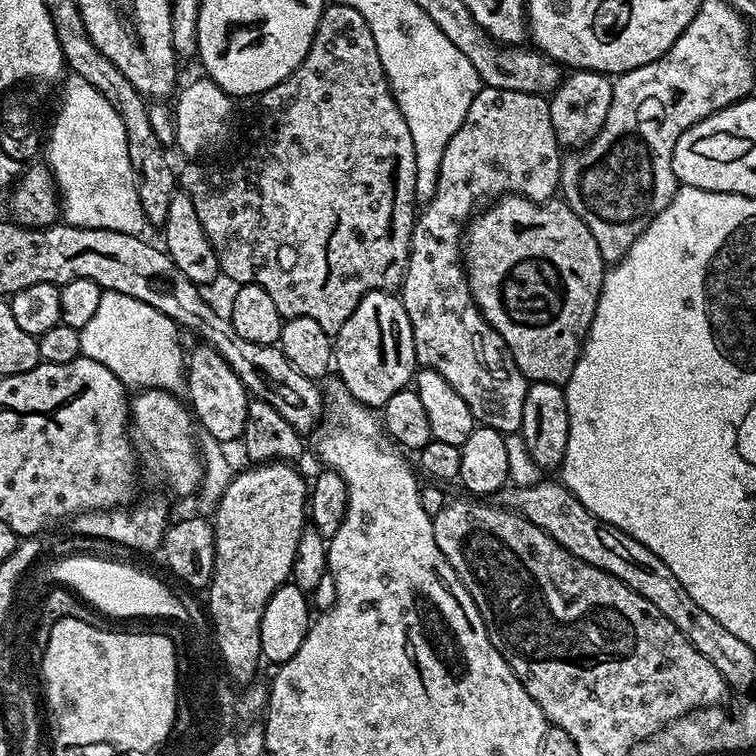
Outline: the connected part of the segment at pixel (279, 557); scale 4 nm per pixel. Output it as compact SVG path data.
M273 462L248 466L245 472L237 471L232 477L226 494L218 502L214 513L216 529L216 557L212 582L206 589L208 612L212 615L211 631L223 645L226 658L226 670L234 678L247 680L250 674L256 676L260 655L260 627L262 610L270 602L270 594L278 590L281 584L289 583L294 566L294 550L298 550L298 538L306 527L306 509L310 504L310 484L300 477L300 472L288 462Z

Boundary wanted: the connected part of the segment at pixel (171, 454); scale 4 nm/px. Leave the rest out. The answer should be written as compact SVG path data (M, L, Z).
M161 388L137 391L130 400L130 435L143 475L145 472L153 476L176 496L191 497L199 489L202 461L198 451L198 432L189 405L177 393Z

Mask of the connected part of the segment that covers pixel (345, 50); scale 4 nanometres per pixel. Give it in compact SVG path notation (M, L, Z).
M332 2L325 7L320 21L316 27L316 37L312 39L310 50L306 54L306 58L296 69L291 72L286 79L278 82L270 90L261 92L258 97L260 109L256 112L254 123L260 127L260 188L252 188L246 190L246 194L234 192L238 190L236 186L228 182L218 184L218 188L222 186L226 194L218 194L218 196L226 196L224 202L198 202L200 208L194 208L198 213L198 218L202 218L202 230L206 230L206 238L210 242L210 246L214 246L214 254L220 263L221 273L226 277L229 276L233 280L233 285L257 284L262 286L262 290L266 290L266 294L270 294L270 299L274 301L274 306L278 306L281 316L293 320L294 318L314 318L314 322L318 322L318 326L322 326L322 330L326 330L329 334L335 334L340 331L340 327L346 322L346 318L350 318L350 314L354 314L354 310L358 306L358 302L362 302L362 298L371 292L390 292L395 293L400 285L404 282L404 271L408 268L408 255L410 254L410 238L412 237L412 225L416 223L418 215L418 201L416 199L416 159L414 158L414 146L410 138L410 130L406 126L406 118L402 118L402 110L398 110L396 100L392 96L392 87L388 84L386 74L382 70L382 58L378 58L378 46L374 46L374 34L370 34L370 26L366 26L366 18L362 18L362 14L358 14L358 10L350 10L350 6L342 6L338 2Z

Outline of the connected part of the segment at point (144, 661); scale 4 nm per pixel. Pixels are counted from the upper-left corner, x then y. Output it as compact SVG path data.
M64 617L54 622L46 642L39 675L42 677L42 696L48 699L50 720L60 720L60 731L68 744L88 744L88 740L112 740L124 744L130 754L155 746L168 731L172 719L173 661L167 635L114 634L95 628L77 618Z

